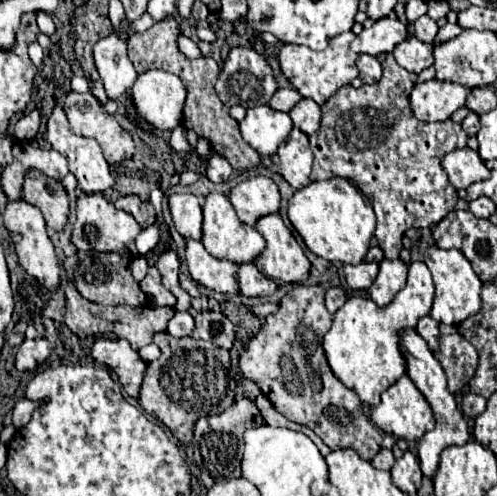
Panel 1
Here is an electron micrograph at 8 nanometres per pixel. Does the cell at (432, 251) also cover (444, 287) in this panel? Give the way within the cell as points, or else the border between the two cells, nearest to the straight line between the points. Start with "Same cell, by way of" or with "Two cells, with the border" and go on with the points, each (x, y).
Same cell, by way of (451, 279)

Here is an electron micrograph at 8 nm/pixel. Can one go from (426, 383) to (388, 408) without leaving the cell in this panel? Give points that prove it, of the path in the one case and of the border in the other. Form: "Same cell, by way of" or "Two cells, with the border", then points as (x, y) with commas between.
Two cells, with the border (406, 374), (429, 402), (436, 421), (435, 428), (425, 433), (423, 438), (418, 440), (416, 444)

